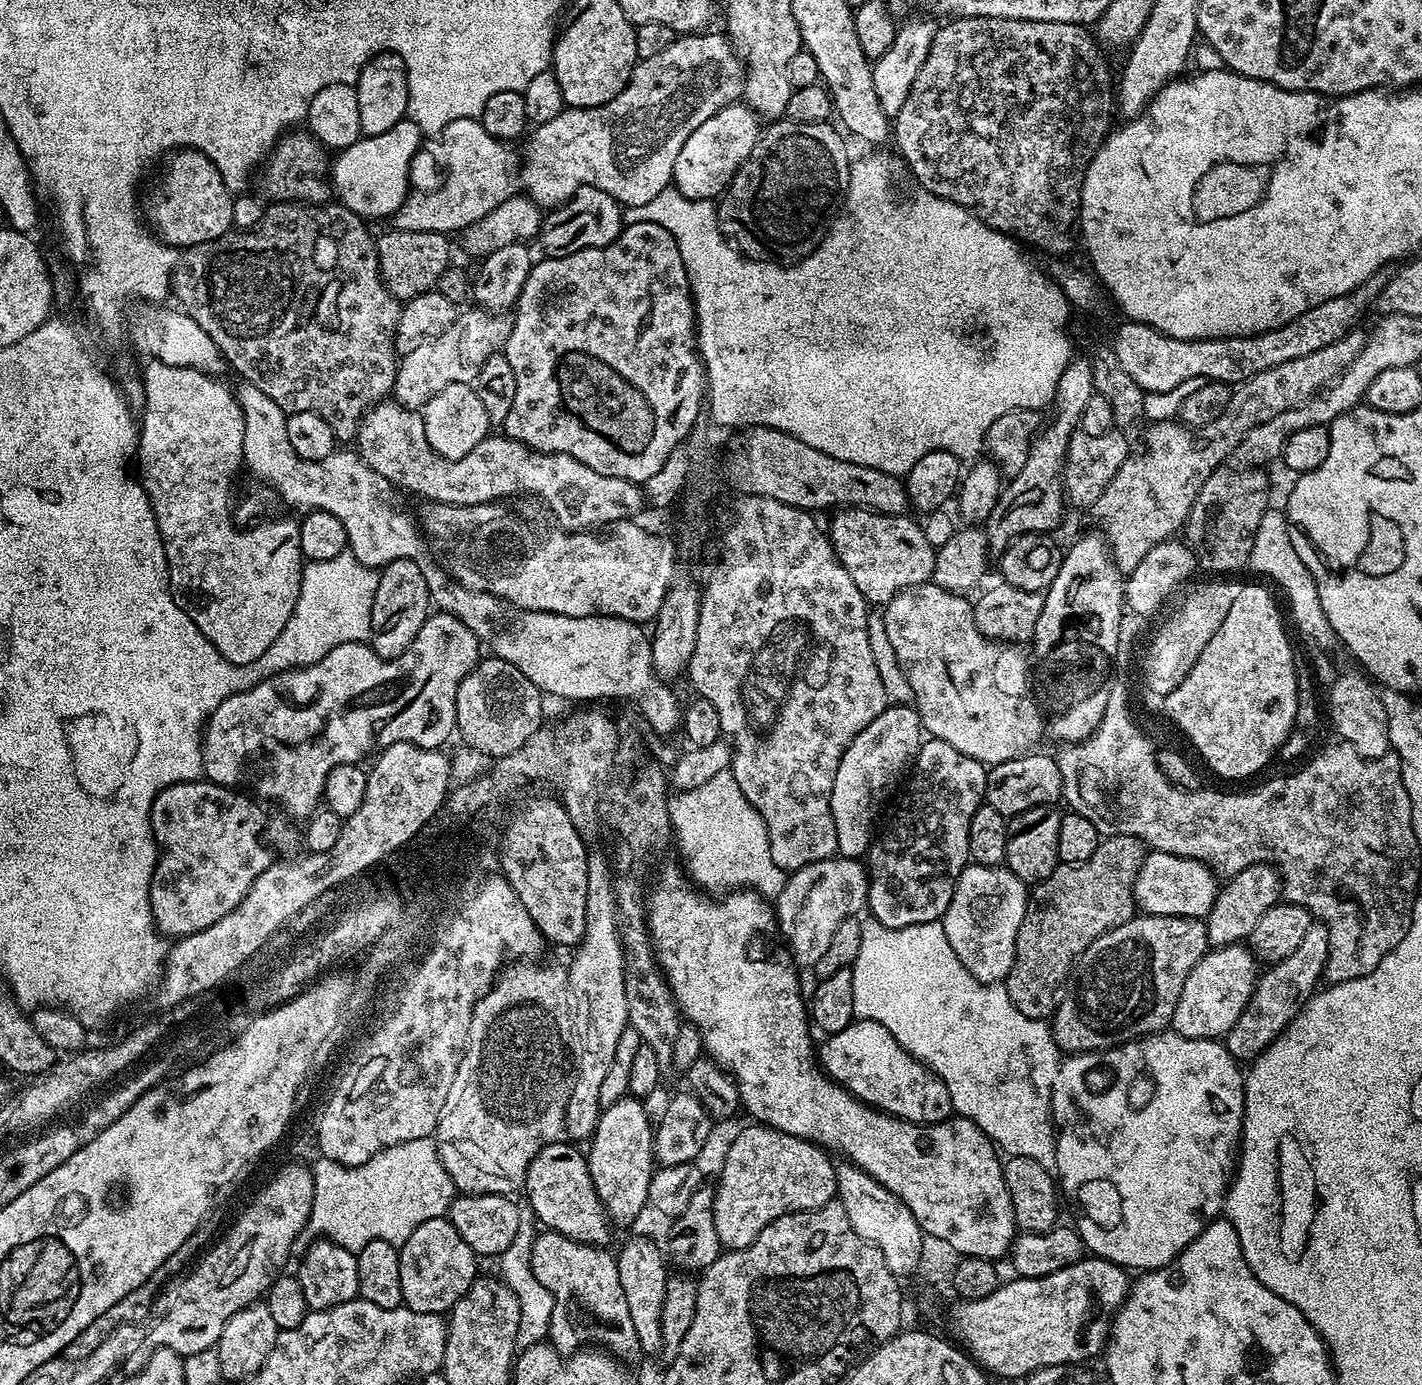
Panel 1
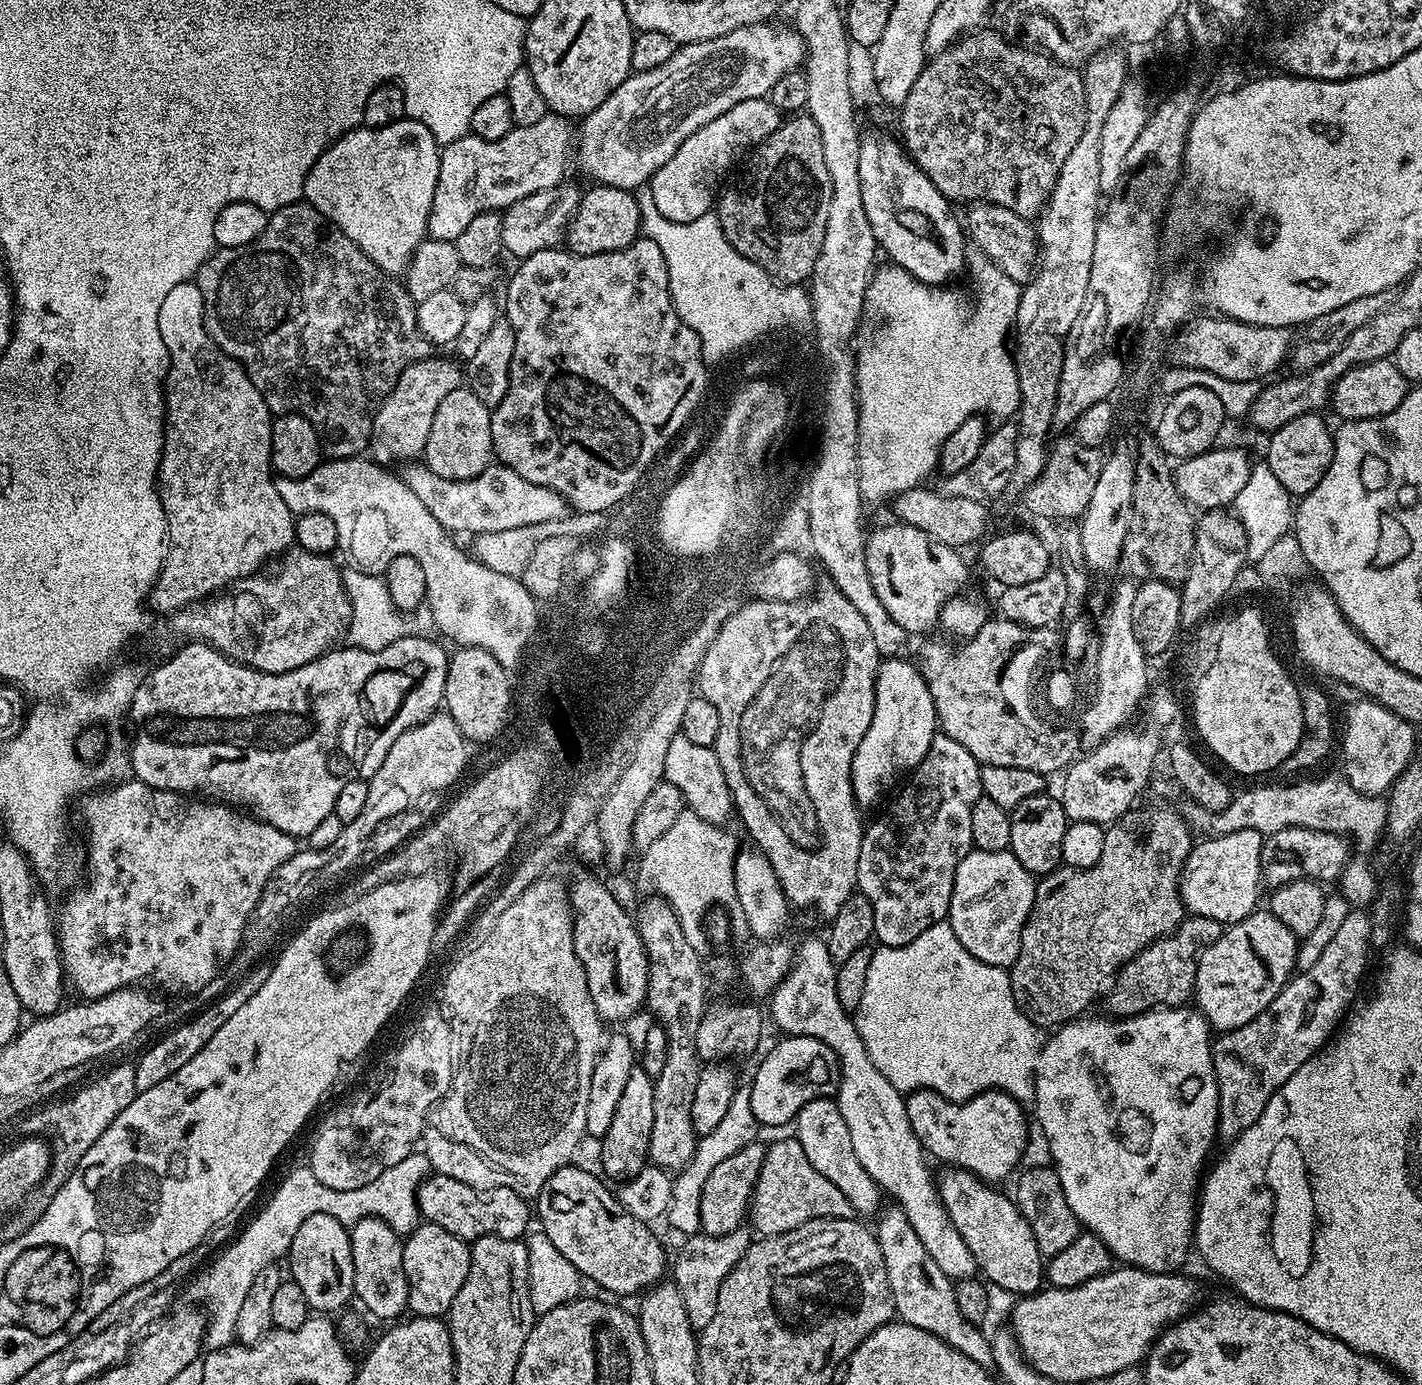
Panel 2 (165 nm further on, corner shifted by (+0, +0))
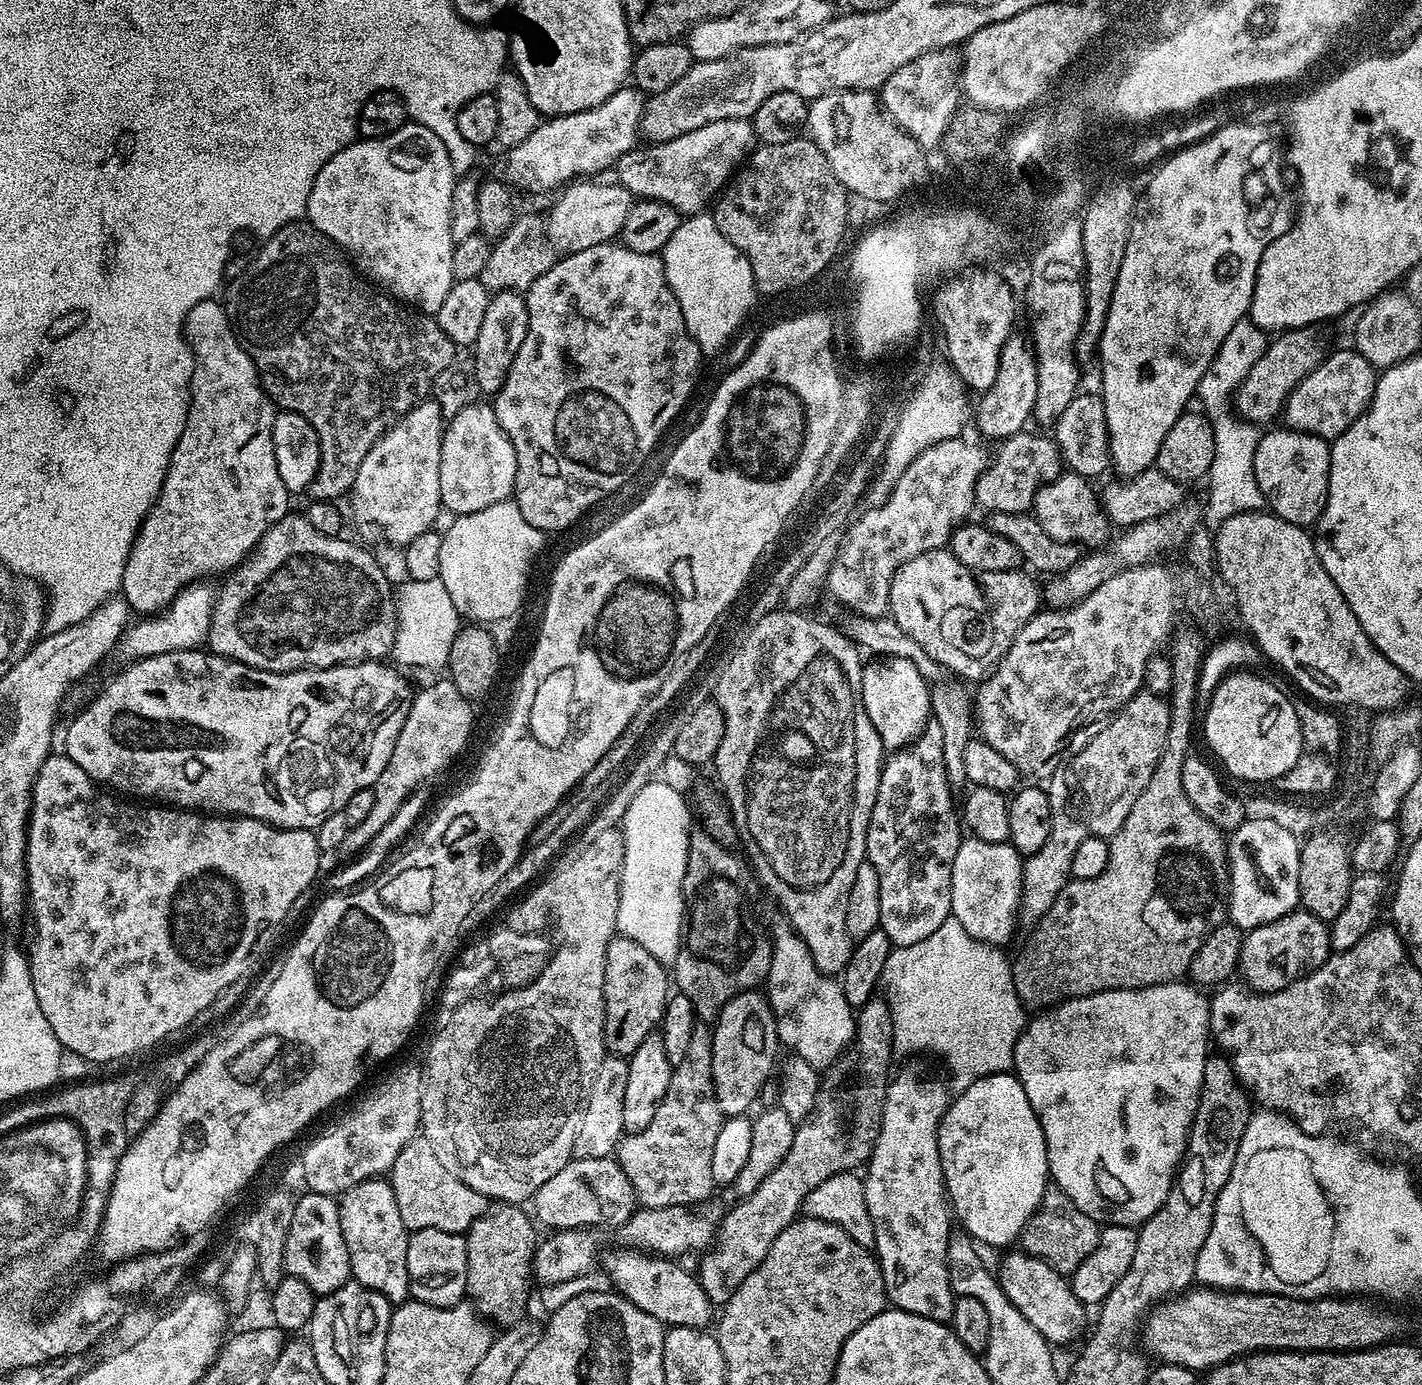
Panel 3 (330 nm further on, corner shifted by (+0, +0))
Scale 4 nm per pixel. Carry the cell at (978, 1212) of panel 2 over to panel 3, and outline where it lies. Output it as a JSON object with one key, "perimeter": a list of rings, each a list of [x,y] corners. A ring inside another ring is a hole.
{"perimeter":[[[1023,1250],[1012,1251],[1001,1262],[998,1279],[1001,1290],[1020,1311],[1022,1318],[1026,1318],[1026,1322],[1030,1322],[1030,1326],[1034,1326],[1034,1330],[1038,1330],[1038,1334],[1042,1334],[1042,1338],[1052,1346],[1072,1344],[1080,1335],[1083,1337],[1086,1305],[1072,1293],[1071,1283],[1046,1262],[1029,1256]]]}

